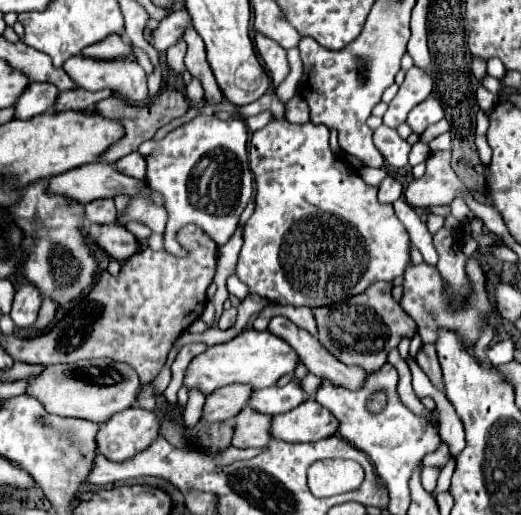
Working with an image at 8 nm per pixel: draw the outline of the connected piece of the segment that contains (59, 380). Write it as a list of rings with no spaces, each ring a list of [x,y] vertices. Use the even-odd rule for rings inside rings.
[[[111,358],[45,366],[43,374],[33,378],[27,388],[27,394],[41,400],[49,414],[85,418],[97,424],[103,424],[113,414],[135,406],[139,392],[141,382],[137,378],[137,372],[129,364],[113,362]]]

